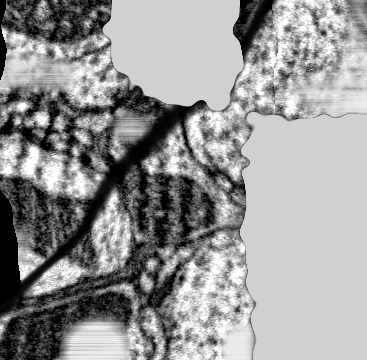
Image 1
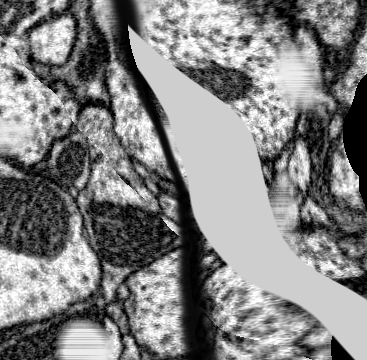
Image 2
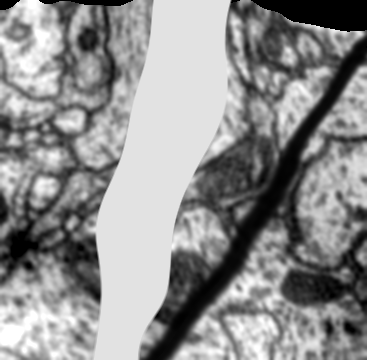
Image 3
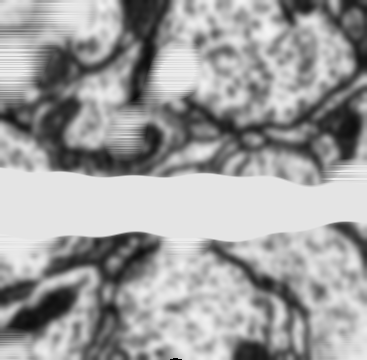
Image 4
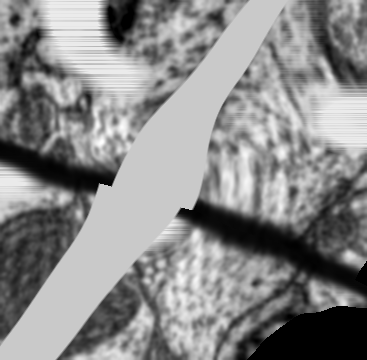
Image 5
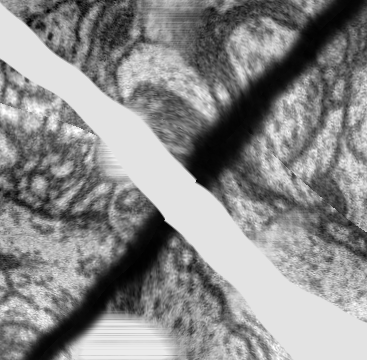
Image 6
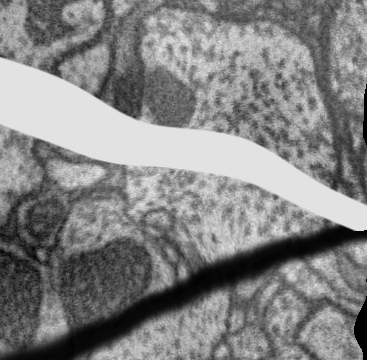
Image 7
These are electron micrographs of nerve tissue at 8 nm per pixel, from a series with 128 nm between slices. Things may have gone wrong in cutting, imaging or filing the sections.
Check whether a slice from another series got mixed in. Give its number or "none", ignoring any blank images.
3

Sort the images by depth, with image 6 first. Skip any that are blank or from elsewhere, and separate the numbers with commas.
6, 4, 1, 5, 7, 2

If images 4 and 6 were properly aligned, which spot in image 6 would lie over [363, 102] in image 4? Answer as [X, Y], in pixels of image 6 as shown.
[342, 175]

